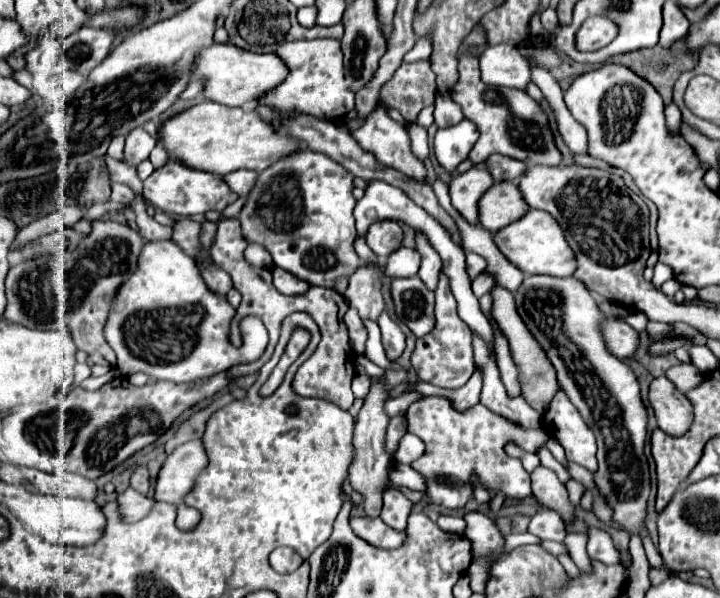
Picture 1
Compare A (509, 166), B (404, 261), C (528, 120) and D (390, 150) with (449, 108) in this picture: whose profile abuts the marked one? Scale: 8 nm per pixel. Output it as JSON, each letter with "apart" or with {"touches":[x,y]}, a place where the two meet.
{"A":"apart","B":"apart","C":{"touches":[458,104]},"D":"apart"}

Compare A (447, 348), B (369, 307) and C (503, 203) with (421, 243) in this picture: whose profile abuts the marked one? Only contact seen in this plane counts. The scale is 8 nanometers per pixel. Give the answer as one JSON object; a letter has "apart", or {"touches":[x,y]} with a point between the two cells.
{"A":{"touches":[438,280]},"B":"apart","C":"apart"}

